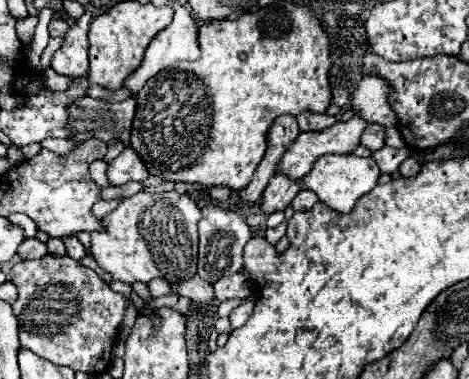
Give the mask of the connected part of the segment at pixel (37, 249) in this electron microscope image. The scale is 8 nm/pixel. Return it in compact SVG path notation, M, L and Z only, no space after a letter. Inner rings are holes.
M29 238L29 240L23 240L21 246L17 248L17 256L21 260L29 260L29 258L41 258L47 254L47 246L41 244L39 240L35 238Z

